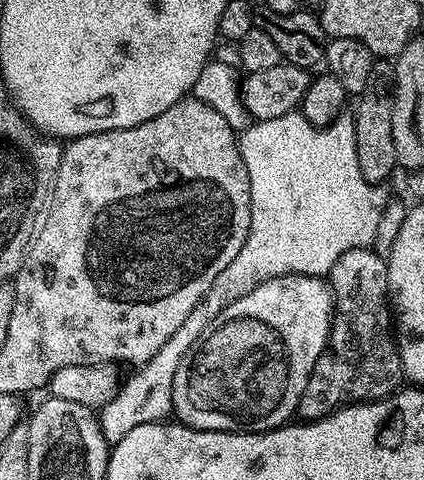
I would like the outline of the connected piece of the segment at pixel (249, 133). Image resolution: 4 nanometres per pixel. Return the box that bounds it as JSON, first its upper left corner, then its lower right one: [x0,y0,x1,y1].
[97,58,408,446]

